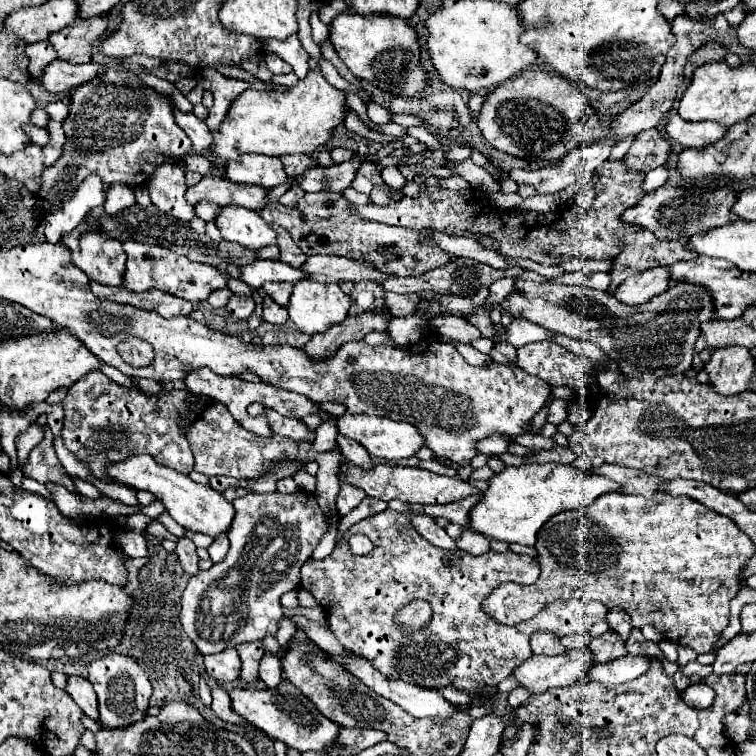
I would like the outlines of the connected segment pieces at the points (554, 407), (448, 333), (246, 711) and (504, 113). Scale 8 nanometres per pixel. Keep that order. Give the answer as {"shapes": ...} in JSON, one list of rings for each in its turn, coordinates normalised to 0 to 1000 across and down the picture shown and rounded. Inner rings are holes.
{"shapes":[[[[733,528],[733,530],[728,533],[728,544],[725,544],[725,560],[741,562],[743,557],[749,557],[749,552],[751,552],[749,538],[751,538],[751,530],[749,530],[749,528]]],[[[587,417],[587,419],[577,419],[569,425],[569,433],[593,448],[603,448],[608,454],[622,454],[624,448],[635,446],[635,438],[622,430],[622,425],[611,422],[611,419],[601,419],[601,417]]],[[[378,898],[362,911],[328,911],[328,909],[312,909],[304,917],[307,940],[325,951],[331,959],[349,967],[354,975],[378,983],[381,988],[392,993],[426,993],[429,988],[442,985],[442,975],[447,972],[447,959],[437,956],[421,938],[415,938],[415,930],[402,922],[399,914],[389,911],[389,906]]],[[[704,91],[690,94],[643,126],[632,152],[632,168],[653,197],[706,216],[743,210],[759,194],[796,181],[794,157],[765,115],[725,94]]]]}

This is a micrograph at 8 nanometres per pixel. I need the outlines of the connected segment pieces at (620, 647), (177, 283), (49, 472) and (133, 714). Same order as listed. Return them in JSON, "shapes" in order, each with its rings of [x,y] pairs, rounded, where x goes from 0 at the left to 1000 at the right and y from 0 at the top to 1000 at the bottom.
{"shapes":[[[[810,832],[802,835],[799,840],[783,845],[780,856],[786,858],[786,869],[791,877],[807,877],[807,874],[828,866],[828,856],[825,856],[823,843]]],[[[167,319],[164,332],[169,335],[169,345],[167,345],[161,377],[172,385],[212,382],[217,388],[233,390],[246,398],[270,398],[283,382],[299,380],[299,364],[291,361],[286,353],[272,351],[272,348],[257,348],[217,327],[193,324],[193,321],[183,321],[183,319]]],[[[63,561],[58,565],[58,581],[40,597],[34,615],[29,615],[32,631],[48,634],[50,639],[71,639],[87,644],[93,652],[103,652],[98,636],[87,628],[71,599],[70,574]]],[[[146,864],[130,874],[122,874],[116,880],[116,901],[124,906],[124,914],[130,919],[130,954],[138,964],[167,962],[193,948],[201,906],[177,872]]]]}

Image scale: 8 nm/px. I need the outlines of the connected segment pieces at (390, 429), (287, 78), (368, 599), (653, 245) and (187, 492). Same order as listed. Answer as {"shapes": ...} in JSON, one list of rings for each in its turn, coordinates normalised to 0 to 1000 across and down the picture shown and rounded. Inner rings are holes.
{"shapes":[[[[455,546],[452,552],[447,552],[447,573],[466,583],[474,583],[476,589],[487,594],[489,602],[511,607],[511,610],[529,610],[529,607],[548,604],[548,599],[561,589],[558,578],[542,560],[529,560],[516,552],[497,552],[497,549]]],[[[388,97],[382,98],[372,98],[372,99],[361,99],[358,103],[358,108],[351,108],[360,116],[364,112],[376,112],[380,115],[388,115],[396,107],[394,102]]],[[[511,673],[505,679],[497,679],[497,681],[489,681],[479,689],[474,689],[471,694],[466,694],[455,705],[455,710],[450,713],[444,726],[431,739],[423,739],[423,742],[410,739],[397,750],[397,774],[405,782],[410,782],[421,792],[421,798],[429,803],[429,808],[434,811],[437,835],[460,861],[466,861],[476,869],[484,869],[497,885],[503,885],[503,890],[511,890],[511,896],[532,898],[537,903],[548,903],[553,909],[569,909],[569,911],[598,906],[598,909],[603,909],[608,914],[619,914],[619,917],[635,917],[643,909],[659,906],[690,874],[696,874],[701,869],[701,840],[704,837],[725,835],[735,843],[759,840],[759,837],[778,837],[786,824],[791,824],[802,816],[804,806],[796,798],[767,795],[767,792],[733,795],[733,798],[722,800],[701,821],[685,824],[680,829],[664,827],[638,808],[640,792],[659,774],[664,774],[669,769],[704,774],[704,771],[709,771],[712,763],[714,763],[714,750],[712,750],[709,737],[685,734],[680,729],[656,731],[651,726],[640,734],[632,734],[632,737],[622,734],[616,729],[608,729],[608,726],[587,729],[587,726],[566,718],[545,697],[537,679],[526,679],[519,673]],[[468,705],[481,705],[495,718],[495,729],[481,734],[481,737],[466,734],[466,729],[460,724],[460,713]],[[587,734],[598,739],[598,750],[590,750],[585,745]],[[548,792],[566,795],[571,800],[571,808],[574,808],[571,824],[561,832],[561,837],[537,837],[532,829],[526,829],[521,824],[524,808]]],[[[844,306],[839,313],[828,313],[828,329],[812,343],[812,356],[807,358],[810,377],[804,381],[804,388],[811,390],[817,377],[847,358],[854,358],[860,353],[870,351],[889,351],[897,345],[910,345],[921,340],[905,321],[899,319],[881,319],[870,316],[860,306]]],[[[172,602],[164,610],[143,612],[138,626],[151,639],[159,639],[159,642],[172,644],[177,649],[198,649],[209,663],[217,665],[225,684],[251,702],[272,705],[278,710],[288,710],[291,705],[299,705],[299,700],[307,692],[310,671],[307,671],[304,663],[296,660],[294,652],[283,649],[275,642],[257,639],[243,626],[235,626],[235,623],[217,618],[217,615],[209,615],[198,602]]]]}

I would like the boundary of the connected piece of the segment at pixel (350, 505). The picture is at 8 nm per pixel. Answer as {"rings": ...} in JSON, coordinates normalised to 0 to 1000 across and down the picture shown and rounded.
{"rings":[[[455,636],[450,639],[450,652],[444,657],[444,671],[447,671],[447,681],[458,681],[463,679],[468,671],[476,668],[476,663],[484,657],[481,647],[474,647],[474,644],[466,644],[466,642],[458,642]]]}

